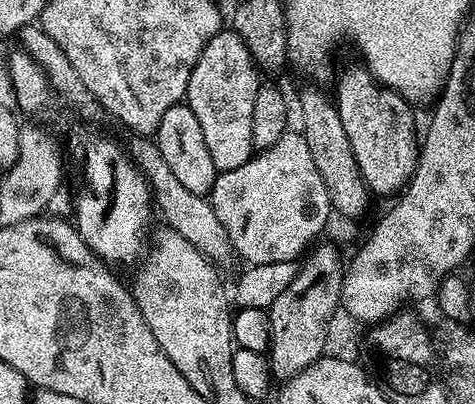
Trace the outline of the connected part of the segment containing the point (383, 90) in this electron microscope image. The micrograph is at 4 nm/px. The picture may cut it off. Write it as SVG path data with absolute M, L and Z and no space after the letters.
M364 65L357 66L339 77L332 100L340 113L344 133L348 133L348 145L352 145L360 177L375 196L393 196L405 188L418 167L420 131L414 128L415 108L409 99L377 82Z

